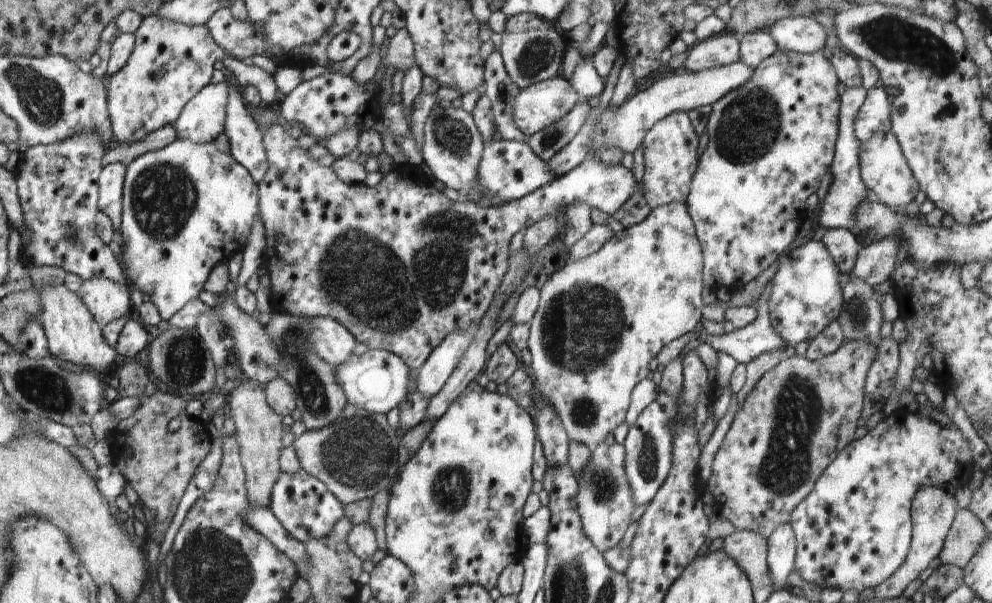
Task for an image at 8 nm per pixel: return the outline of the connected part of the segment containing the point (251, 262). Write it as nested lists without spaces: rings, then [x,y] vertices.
[[[259,216],[252,222],[252,230],[248,236],[248,242],[242,252],[242,268],[236,278],[236,285],[245,286],[251,276],[258,271],[258,268],[264,265],[265,252],[265,231]]]

